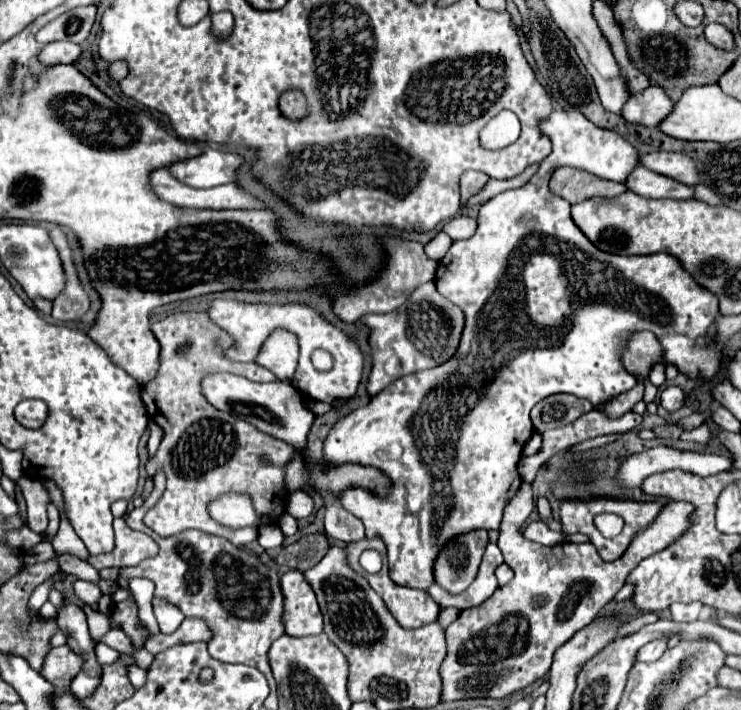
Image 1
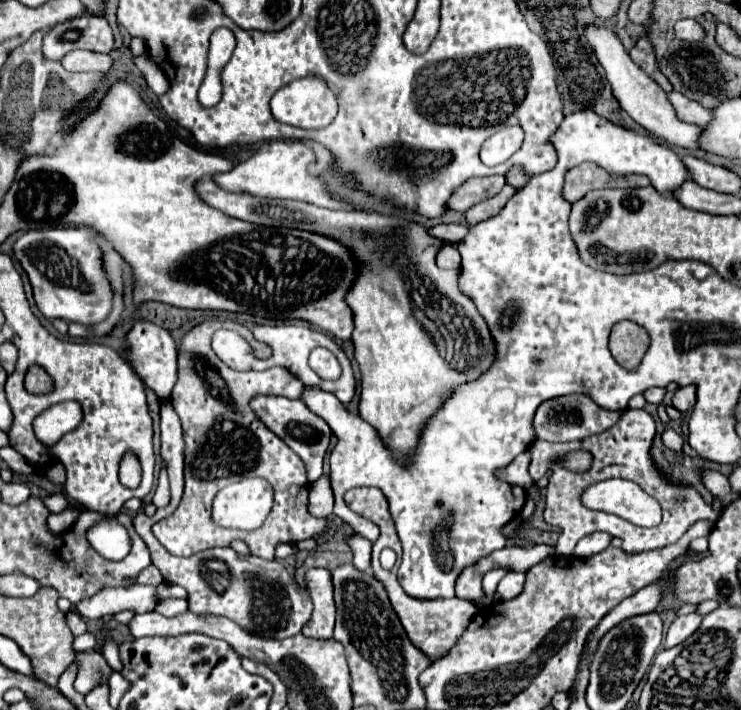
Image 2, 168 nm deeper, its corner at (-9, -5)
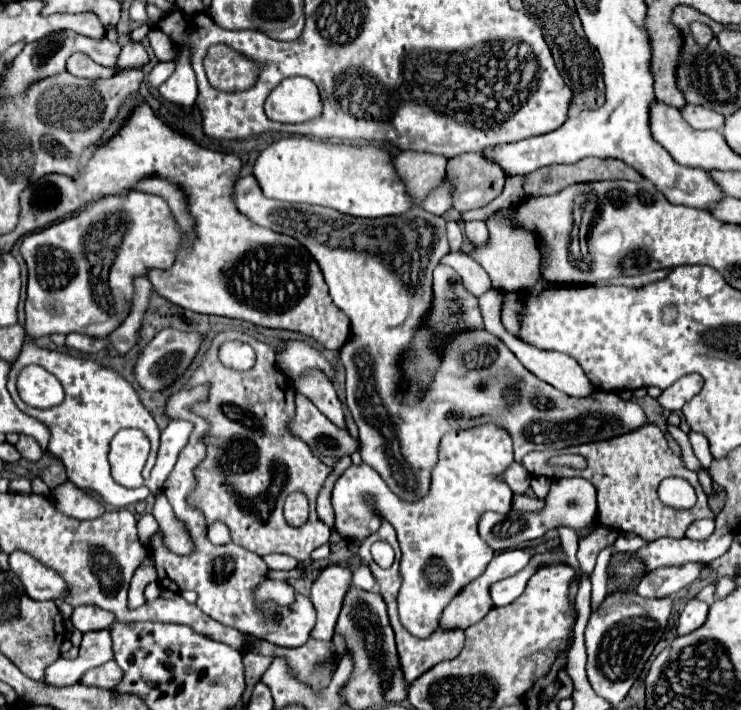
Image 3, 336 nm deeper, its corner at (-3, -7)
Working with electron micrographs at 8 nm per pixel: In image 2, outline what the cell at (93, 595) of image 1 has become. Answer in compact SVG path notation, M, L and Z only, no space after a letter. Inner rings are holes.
M128 586L128 588L102 588L92 598L80 600L76 612L84 618L102 618L106 614L118 614L122 610L132 610L136 614L152 612L156 608L154 586Z

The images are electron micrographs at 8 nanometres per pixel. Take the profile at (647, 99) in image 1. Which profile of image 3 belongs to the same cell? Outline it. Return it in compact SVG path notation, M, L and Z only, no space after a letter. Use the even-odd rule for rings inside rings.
M688 104L684 110L682 110L682 116L686 118L686 122L696 128L696 130L722 130L722 124L724 124L724 116L710 110L710 108L704 108L704 106L692 106Z

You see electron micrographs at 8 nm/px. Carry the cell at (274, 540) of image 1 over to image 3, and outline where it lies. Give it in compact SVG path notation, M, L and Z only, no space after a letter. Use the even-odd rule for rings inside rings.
M270 554L270 556L264 556L262 560L270 570L294 570L298 566L298 560L284 554Z

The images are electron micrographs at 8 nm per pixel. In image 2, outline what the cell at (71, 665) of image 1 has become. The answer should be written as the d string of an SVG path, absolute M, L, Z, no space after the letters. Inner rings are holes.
M98 650L78 652L74 662L78 666L78 676L74 680L74 688L80 694L88 694L100 682L108 682L110 674L112 674L112 668L104 662L104 656Z

